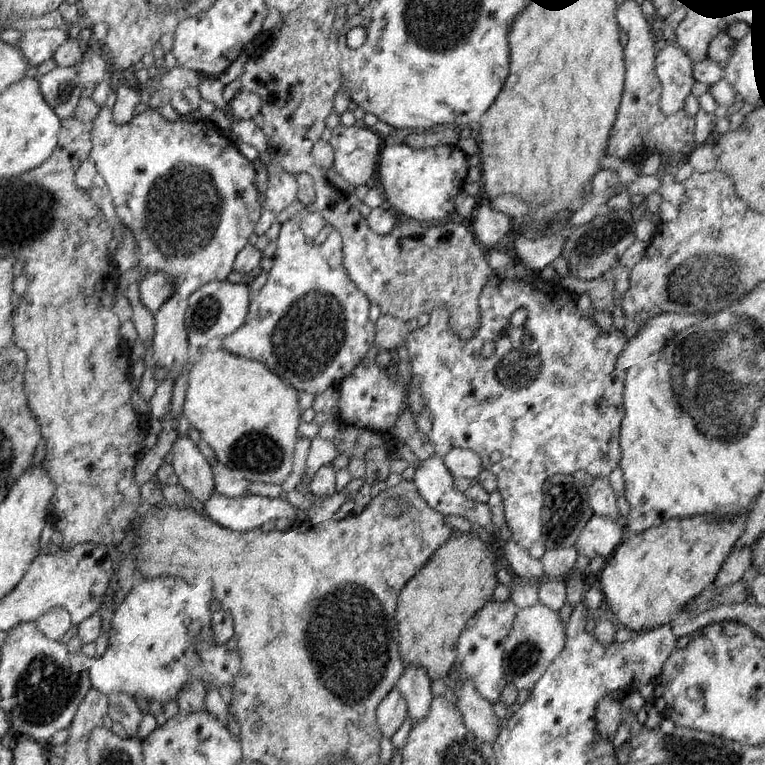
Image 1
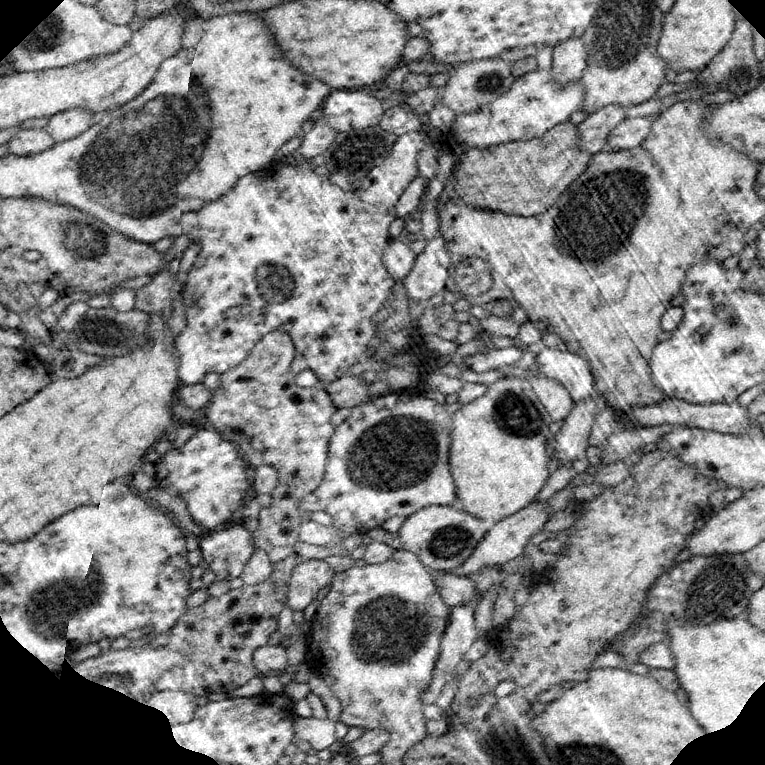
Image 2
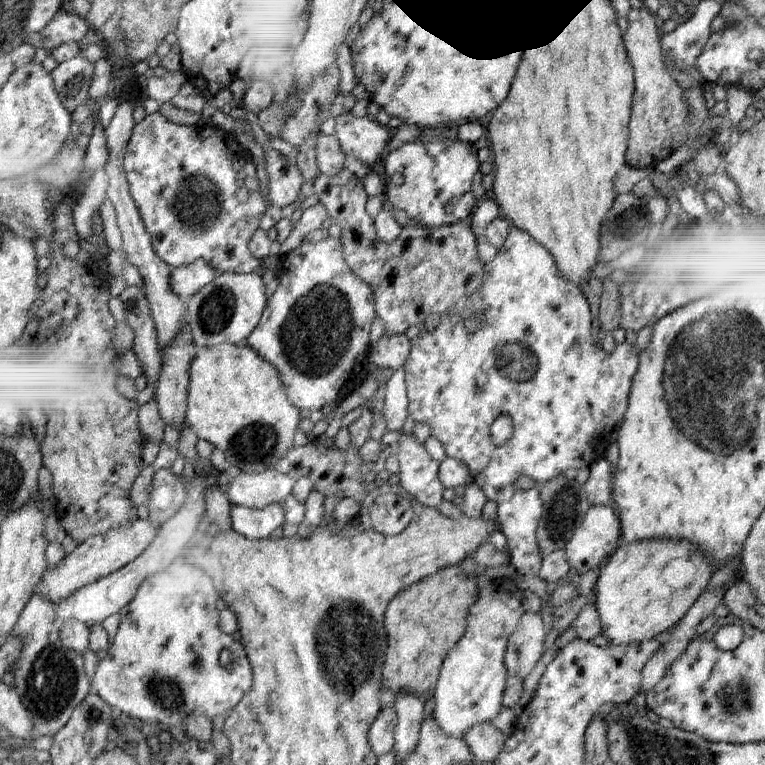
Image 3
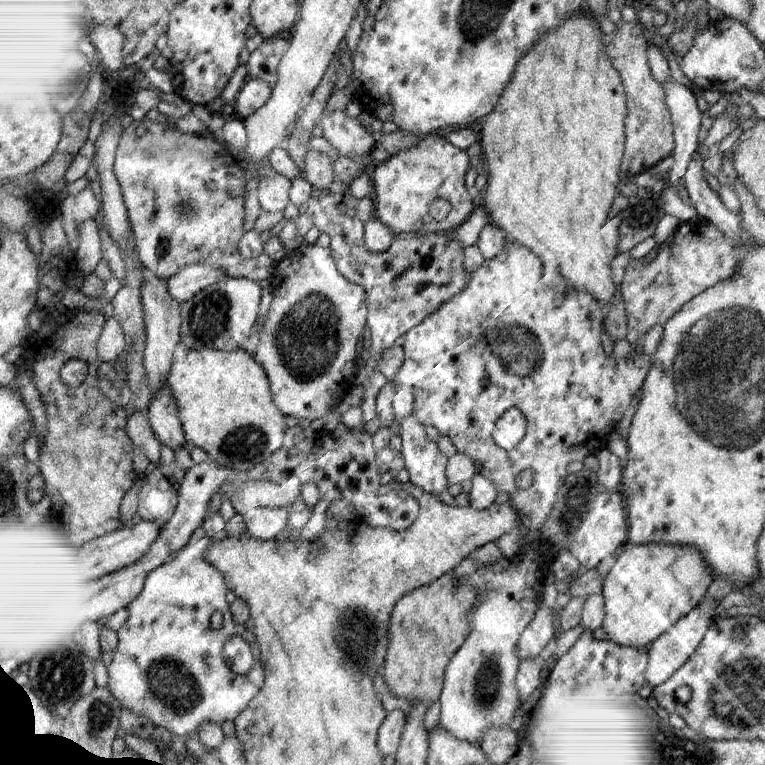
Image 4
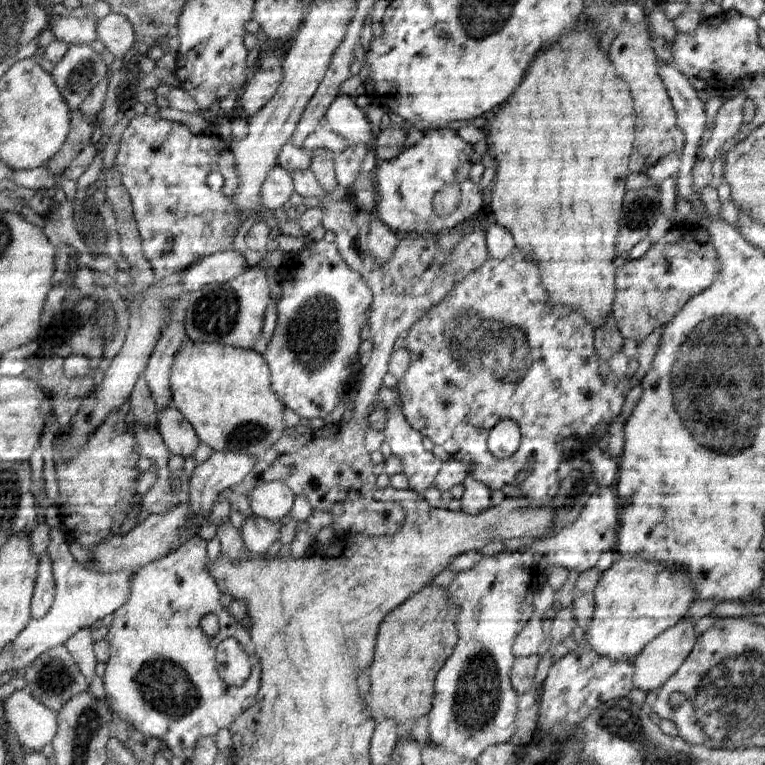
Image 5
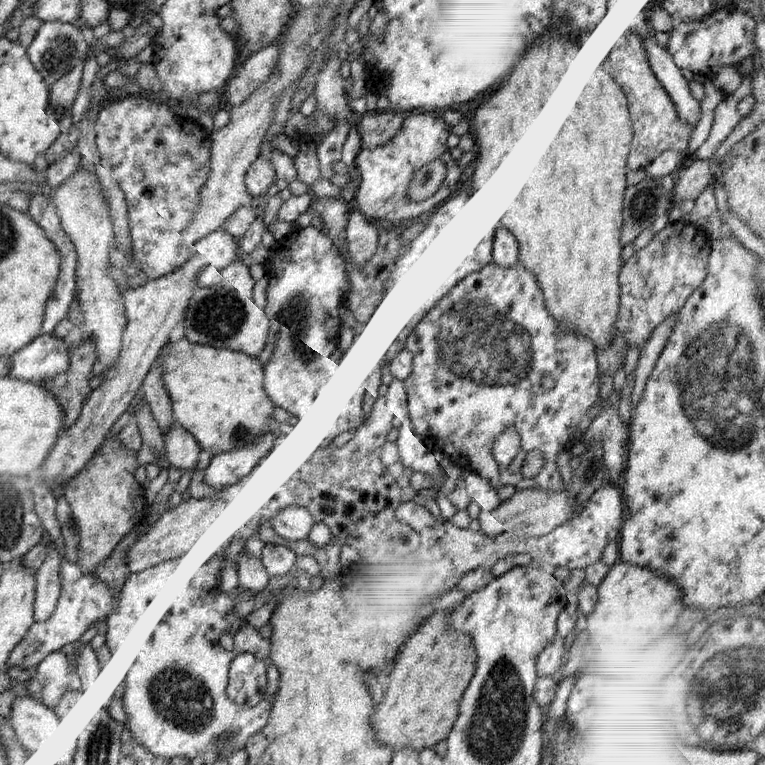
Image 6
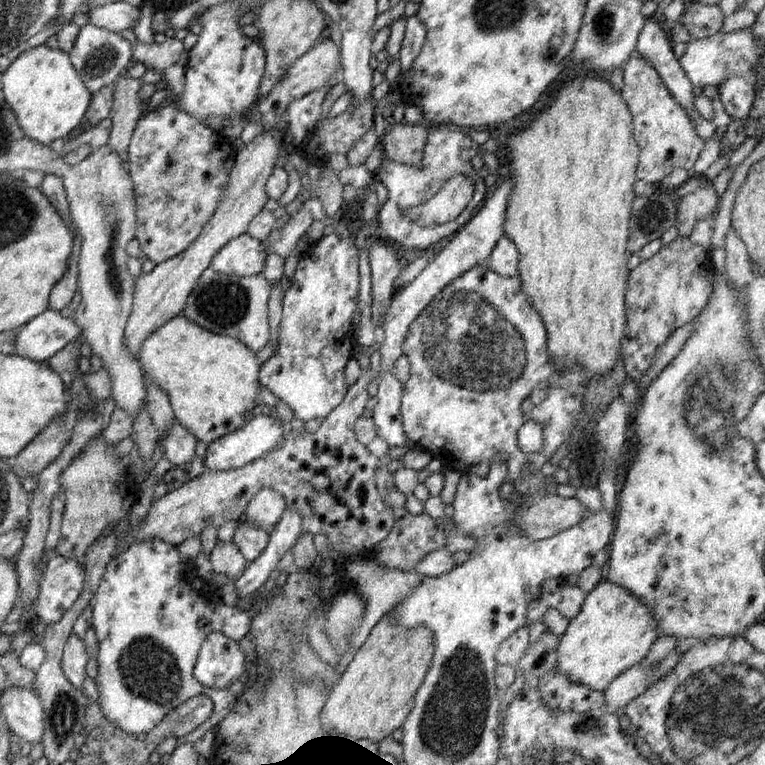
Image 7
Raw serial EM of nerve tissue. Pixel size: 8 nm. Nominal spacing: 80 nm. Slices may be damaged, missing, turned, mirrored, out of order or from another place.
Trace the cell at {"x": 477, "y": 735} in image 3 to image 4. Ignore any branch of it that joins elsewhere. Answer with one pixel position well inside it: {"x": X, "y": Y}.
{"x": 500, "y": 744}

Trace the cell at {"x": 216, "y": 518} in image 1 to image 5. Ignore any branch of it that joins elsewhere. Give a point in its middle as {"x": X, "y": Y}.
{"x": 258, "y": 534}

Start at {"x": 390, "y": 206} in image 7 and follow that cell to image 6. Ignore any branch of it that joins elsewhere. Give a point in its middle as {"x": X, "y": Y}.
{"x": 386, "y": 172}

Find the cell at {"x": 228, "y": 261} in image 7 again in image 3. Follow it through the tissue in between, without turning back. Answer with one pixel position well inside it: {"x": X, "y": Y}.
{"x": 186, "y": 281}

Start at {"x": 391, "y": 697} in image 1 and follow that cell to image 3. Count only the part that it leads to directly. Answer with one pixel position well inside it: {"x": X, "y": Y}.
{"x": 382, "y": 734}

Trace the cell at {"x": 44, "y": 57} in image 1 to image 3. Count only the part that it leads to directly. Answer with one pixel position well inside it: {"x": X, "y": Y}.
{"x": 69, "y": 26}

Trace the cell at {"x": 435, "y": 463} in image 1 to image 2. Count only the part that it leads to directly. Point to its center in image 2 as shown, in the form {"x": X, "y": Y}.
{"x": 427, "y": 278}

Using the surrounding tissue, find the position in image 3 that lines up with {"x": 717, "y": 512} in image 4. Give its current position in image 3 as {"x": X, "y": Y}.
{"x": 709, "y": 517}

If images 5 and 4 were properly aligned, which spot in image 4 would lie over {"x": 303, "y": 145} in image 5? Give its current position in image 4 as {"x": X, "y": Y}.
{"x": 295, "y": 150}

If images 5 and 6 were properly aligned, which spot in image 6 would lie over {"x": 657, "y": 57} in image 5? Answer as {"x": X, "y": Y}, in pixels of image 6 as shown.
{"x": 657, "y": 55}

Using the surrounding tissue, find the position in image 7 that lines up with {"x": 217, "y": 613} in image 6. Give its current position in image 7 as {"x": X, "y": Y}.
{"x": 191, "y": 590}

